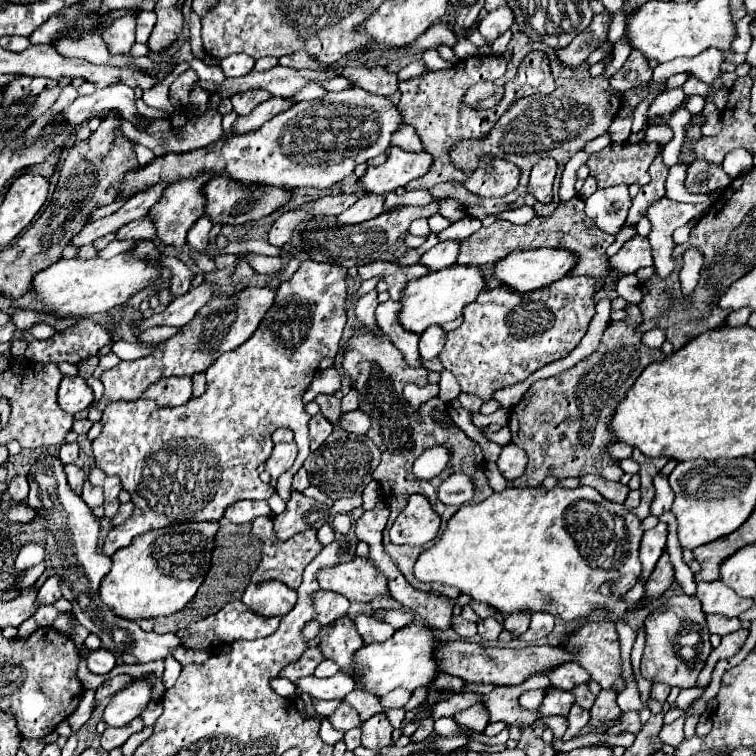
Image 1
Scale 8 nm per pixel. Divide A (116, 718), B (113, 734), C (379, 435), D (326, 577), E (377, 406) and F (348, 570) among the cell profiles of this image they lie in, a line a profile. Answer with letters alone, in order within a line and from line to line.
A
B
C E
D F

